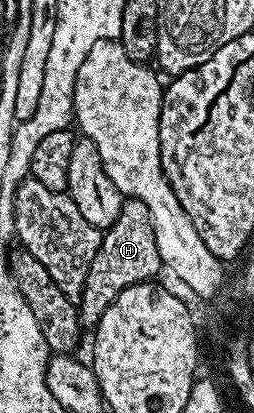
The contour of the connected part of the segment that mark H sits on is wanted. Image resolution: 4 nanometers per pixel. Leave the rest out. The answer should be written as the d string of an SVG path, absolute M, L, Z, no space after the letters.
M123 198L120 217L102 237L102 244L92 257L91 268L88 269L86 284L83 287L82 297L77 301L78 319L82 322L83 328L97 328L100 317L128 289L137 283L149 283L157 280L158 271L163 270L160 261L160 253L156 249L156 233L152 229L152 217L148 213L148 205L144 201Z

